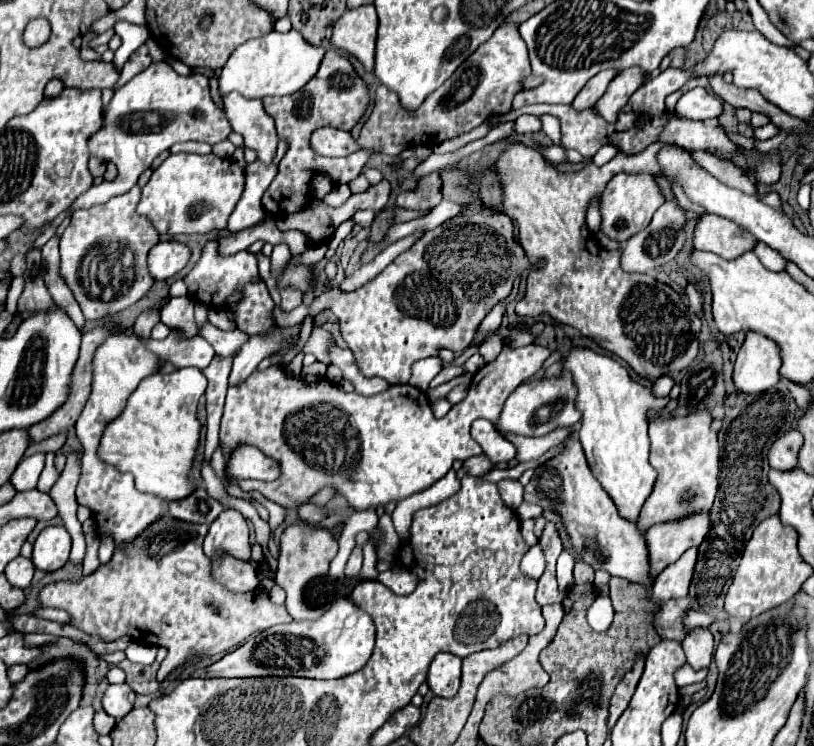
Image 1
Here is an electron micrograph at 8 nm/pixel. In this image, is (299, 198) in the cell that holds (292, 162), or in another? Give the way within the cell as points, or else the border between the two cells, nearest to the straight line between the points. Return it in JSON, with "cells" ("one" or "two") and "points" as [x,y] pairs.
{"cells":"one","points":[[298,180]]}

